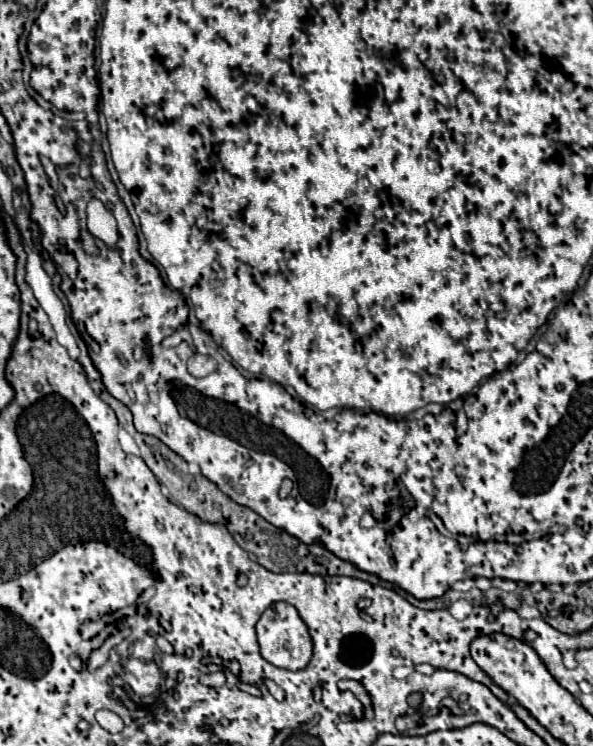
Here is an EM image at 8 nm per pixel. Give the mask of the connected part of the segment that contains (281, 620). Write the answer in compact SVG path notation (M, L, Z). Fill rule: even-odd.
M273 603L271 607L265 609L265 613L257 623L257 639L261 645L263 659L267 659L275 667L297 671L297 669L303 669L311 659L307 629L297 625L297 609L289 603Z

